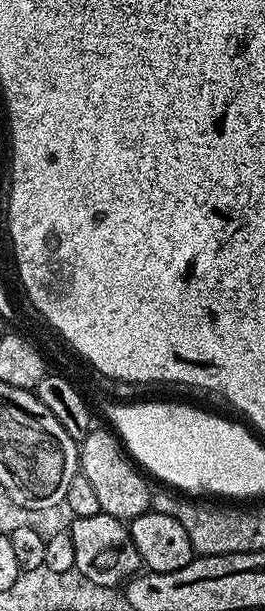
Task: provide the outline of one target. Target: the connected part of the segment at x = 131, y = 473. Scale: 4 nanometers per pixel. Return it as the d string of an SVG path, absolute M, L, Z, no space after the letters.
M97 426L87 437L79 440L80 465L78 471L79 474L86 477L87 481L90 481L103 514L115 519L131 521L138 518L143 511L151 508L154 491L153 488L148 488L147 481L149 482L149 480L145 478L141 468L125 451L123 443L107 426L104 427Z

